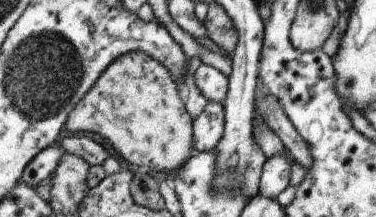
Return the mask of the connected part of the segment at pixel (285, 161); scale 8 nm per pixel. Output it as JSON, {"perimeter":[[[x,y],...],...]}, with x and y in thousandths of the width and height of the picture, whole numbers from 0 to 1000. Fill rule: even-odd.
{"perimeter":[[[763,691],[753,714],[710,733],[691,797],[686,899],[734,922],[742,894],[769,857],[777,747],[779,728]]]}

